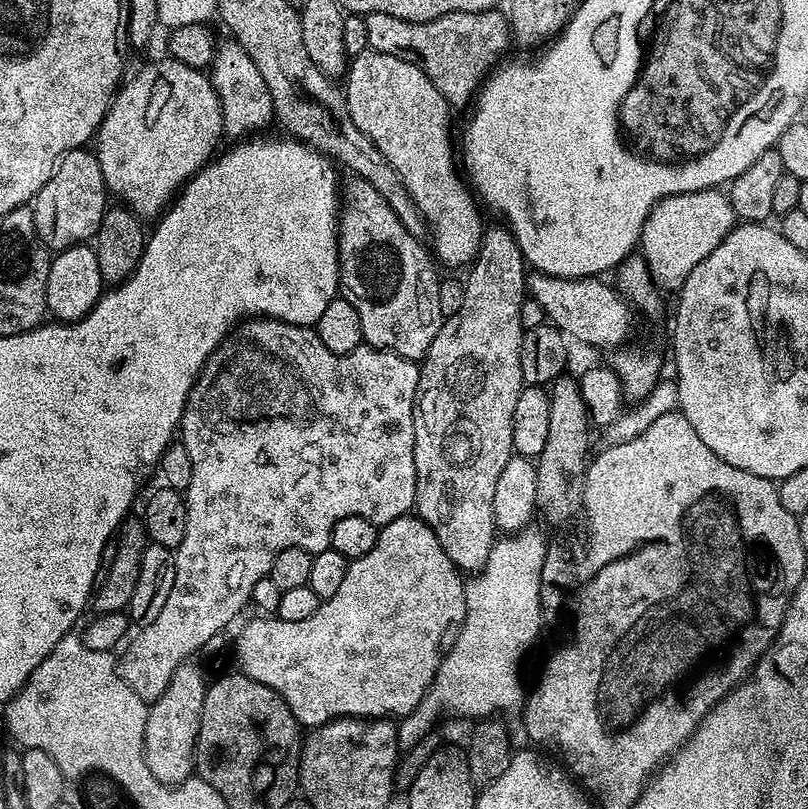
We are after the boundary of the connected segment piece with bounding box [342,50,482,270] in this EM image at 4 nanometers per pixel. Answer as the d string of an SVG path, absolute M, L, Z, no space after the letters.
M371 50L358 53L347 65L347 78L342 87L350 118L406 182L410 198L430 225L430 248L435 259L441 265L449 264L452 270L459 264L471 265L480 250L480 208L468 193L469 185L458 167L457 149L452 149L453 109L448 100L418 66L394 54Z

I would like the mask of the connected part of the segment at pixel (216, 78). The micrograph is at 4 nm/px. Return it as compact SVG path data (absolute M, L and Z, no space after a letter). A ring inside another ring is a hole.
M220 42L216 45L216 53L210 65L210 79L222 106L223 131L228 136L236 136L232 138L244 138L267 129L264 127L273 123L272 99L262 74L258 74L258 66L250 62L250 54L242 51L235 42L227 43Z

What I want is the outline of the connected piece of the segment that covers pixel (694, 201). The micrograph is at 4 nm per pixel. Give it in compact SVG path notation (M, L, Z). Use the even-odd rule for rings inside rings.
M720 188L674 194L655 204L644 223L638 252L644 257L652 280L661 293L679 293L690 270L694 270L702 258L709 256L714 246L718 246L737 223L736 211Z

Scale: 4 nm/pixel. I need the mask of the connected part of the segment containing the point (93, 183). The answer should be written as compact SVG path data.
M83 147L70 150L60 159L55 174L49 178L46 186L42 186L30 207L38 238L53 253L58 253L63 248L72 248L76 244L91 241L109 204L110 193L104 185L102 166L98 166L95 151Z

